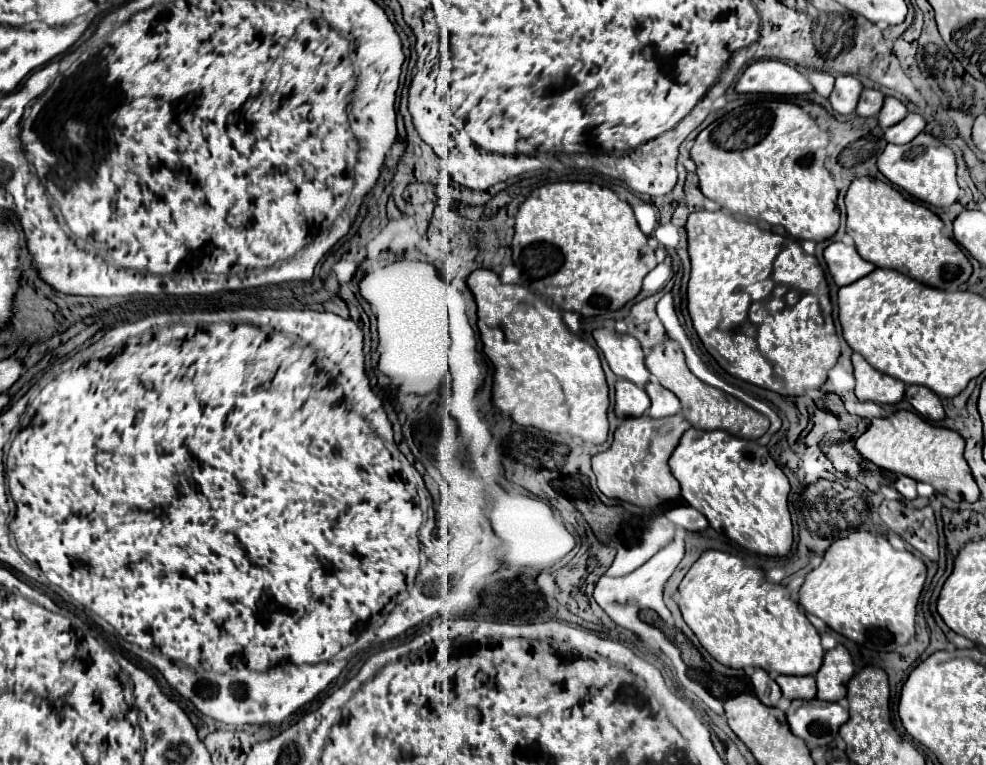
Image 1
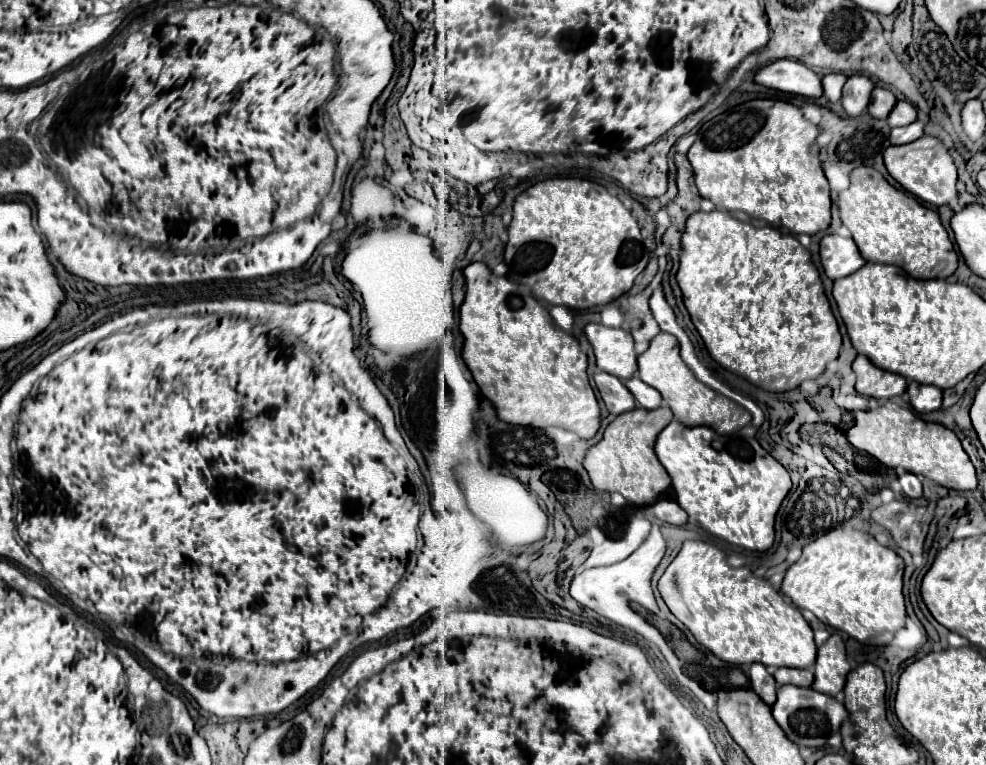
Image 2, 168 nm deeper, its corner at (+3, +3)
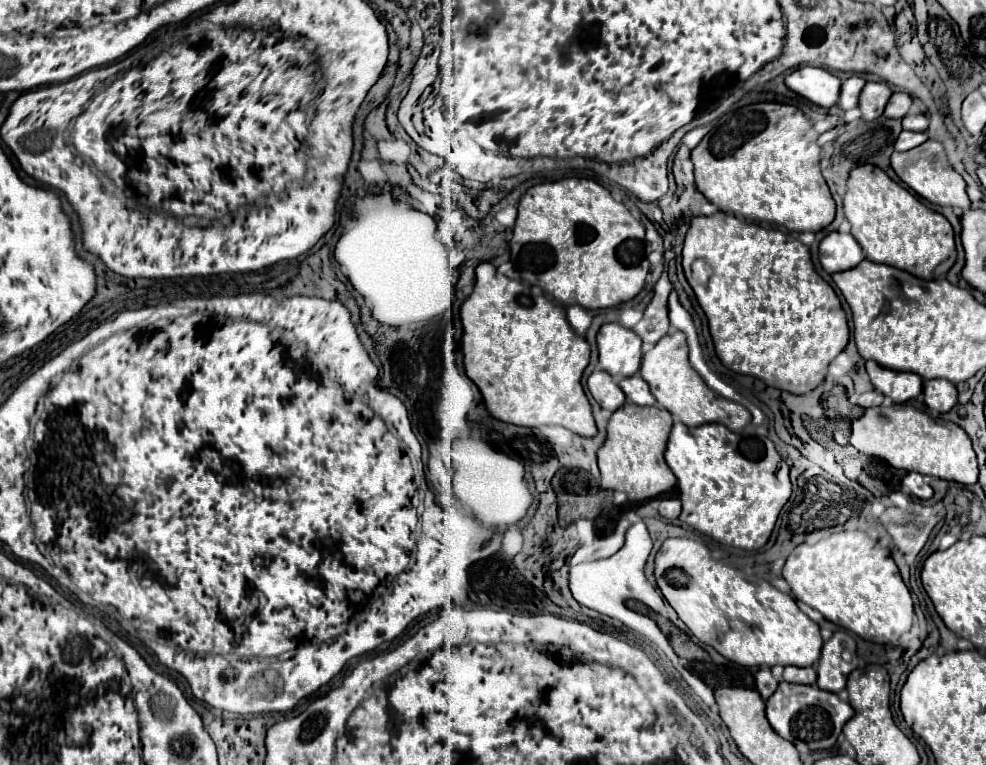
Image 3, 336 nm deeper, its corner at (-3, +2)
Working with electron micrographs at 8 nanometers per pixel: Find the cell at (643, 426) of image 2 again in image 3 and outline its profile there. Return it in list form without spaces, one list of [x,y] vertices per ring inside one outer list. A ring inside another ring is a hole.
[[[634,403],[622,405],[608,421],[608,435],[604,445],[598,451],[598,467],[602,473],[602,487],[624,491],[630,501],[644,503],[658,495],[650,493],[666,493],[676,481],[674,473],[666,469],[666,461],[662,457],[668,433],[674,425],[674,417],[660,407],[640,407]]]

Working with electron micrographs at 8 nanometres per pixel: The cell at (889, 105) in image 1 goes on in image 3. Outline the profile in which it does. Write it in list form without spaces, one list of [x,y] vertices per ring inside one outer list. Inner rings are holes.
[[[908,113],[904,119],[902,119],[902,127],[906,131],[926,131],[928,129],[928,119],[920,113]]]

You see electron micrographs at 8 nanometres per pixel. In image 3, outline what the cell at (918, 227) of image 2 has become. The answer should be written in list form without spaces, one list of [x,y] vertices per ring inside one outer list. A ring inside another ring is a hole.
[[[858,165],[850,171],[844,215],[852,223],[852,235],[864,249],[864,257],[874,263],[908,271],[920,279],[944,277],[956,263],[954,231],[948,219],[928,209],[876,165]]]

